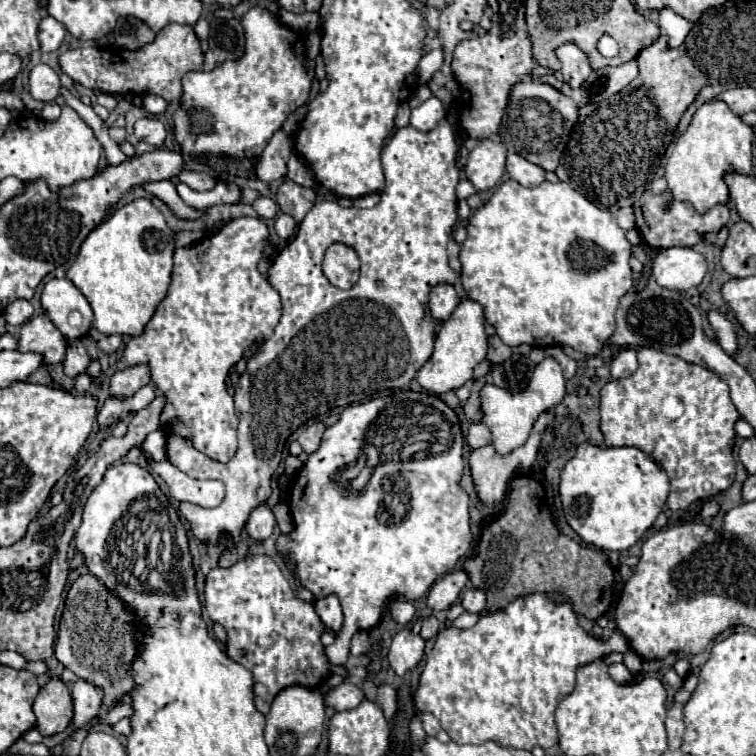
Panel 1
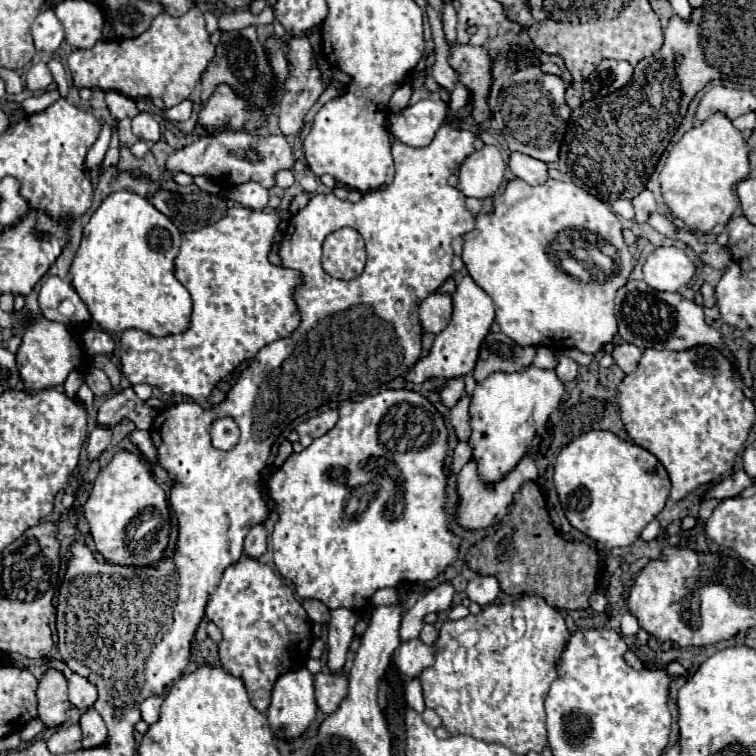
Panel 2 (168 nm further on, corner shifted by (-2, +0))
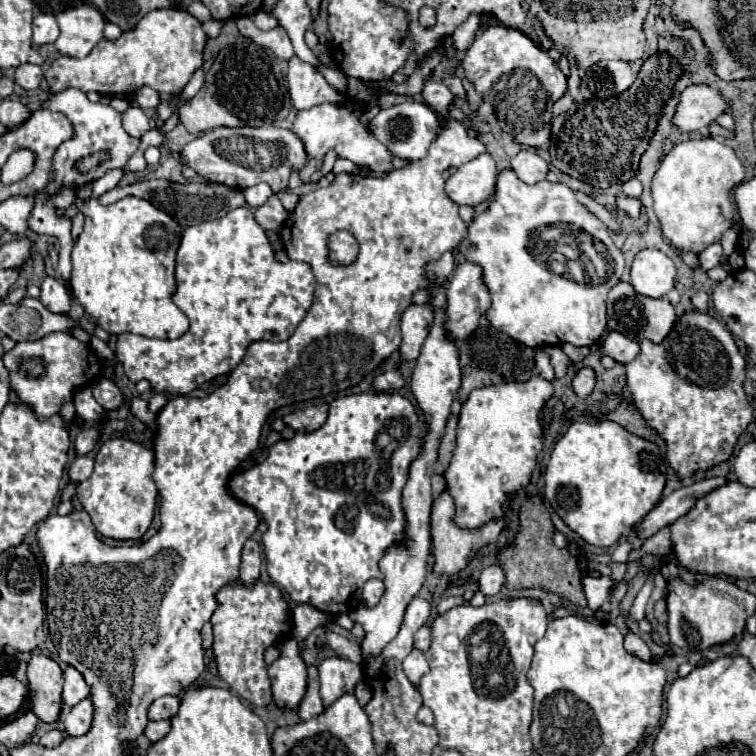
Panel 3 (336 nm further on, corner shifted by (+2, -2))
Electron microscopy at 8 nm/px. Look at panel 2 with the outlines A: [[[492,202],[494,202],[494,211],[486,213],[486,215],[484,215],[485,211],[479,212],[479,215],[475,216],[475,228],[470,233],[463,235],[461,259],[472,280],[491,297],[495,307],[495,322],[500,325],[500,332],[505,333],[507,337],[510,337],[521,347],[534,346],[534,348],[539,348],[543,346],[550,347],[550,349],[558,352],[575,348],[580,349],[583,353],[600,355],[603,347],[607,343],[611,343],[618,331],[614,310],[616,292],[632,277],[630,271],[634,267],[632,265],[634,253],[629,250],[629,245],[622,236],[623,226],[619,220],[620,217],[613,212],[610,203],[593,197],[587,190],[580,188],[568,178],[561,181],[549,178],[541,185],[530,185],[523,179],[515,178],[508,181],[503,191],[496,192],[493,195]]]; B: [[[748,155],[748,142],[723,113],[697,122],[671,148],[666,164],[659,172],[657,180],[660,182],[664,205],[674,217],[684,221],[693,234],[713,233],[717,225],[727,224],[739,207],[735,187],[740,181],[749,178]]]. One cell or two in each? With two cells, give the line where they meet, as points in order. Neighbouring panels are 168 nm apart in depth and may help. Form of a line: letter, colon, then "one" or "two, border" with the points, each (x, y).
A: one
B: one

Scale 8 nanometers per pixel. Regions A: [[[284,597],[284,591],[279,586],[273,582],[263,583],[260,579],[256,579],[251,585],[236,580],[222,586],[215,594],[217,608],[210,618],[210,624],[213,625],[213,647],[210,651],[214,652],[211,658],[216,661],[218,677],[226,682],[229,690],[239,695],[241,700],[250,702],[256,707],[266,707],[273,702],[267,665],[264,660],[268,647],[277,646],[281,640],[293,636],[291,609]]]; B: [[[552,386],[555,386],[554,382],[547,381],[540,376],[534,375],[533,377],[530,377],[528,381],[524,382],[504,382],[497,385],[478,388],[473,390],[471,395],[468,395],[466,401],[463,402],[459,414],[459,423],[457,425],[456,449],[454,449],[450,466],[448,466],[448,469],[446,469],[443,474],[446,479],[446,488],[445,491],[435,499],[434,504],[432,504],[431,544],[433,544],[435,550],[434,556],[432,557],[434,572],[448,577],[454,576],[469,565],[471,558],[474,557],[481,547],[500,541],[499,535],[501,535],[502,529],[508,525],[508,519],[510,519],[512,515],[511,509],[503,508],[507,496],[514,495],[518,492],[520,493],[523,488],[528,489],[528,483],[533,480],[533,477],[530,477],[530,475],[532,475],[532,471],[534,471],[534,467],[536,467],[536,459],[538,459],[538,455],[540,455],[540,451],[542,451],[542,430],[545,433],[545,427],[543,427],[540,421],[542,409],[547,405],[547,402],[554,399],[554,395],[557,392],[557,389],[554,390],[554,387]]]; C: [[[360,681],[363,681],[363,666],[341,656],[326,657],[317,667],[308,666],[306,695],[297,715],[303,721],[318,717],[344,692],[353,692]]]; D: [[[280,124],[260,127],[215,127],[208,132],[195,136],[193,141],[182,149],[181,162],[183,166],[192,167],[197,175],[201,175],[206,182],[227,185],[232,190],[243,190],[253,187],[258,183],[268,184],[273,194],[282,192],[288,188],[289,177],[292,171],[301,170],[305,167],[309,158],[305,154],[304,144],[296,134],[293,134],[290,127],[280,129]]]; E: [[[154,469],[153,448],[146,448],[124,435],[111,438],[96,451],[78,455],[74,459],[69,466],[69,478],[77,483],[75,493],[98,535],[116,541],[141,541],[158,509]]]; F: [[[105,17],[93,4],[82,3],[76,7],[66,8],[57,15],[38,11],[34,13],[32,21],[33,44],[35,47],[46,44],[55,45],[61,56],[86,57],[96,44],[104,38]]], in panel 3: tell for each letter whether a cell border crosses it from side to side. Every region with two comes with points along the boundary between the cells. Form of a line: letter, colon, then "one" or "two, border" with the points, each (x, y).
A: one
B: two, border (446, 487), (455, 505), (454, 521), (460, 526), (478, 526), (502, 515), (508, 518)
C: two, border (317, 667), (318, 690), (322, 704), (325, 707)
D: one
E: two, border (96, 451), (89, 477), (77, 483)
F: two, border (55, 16), (55, 21), (59, 27), (59, 34), (53, 43)

